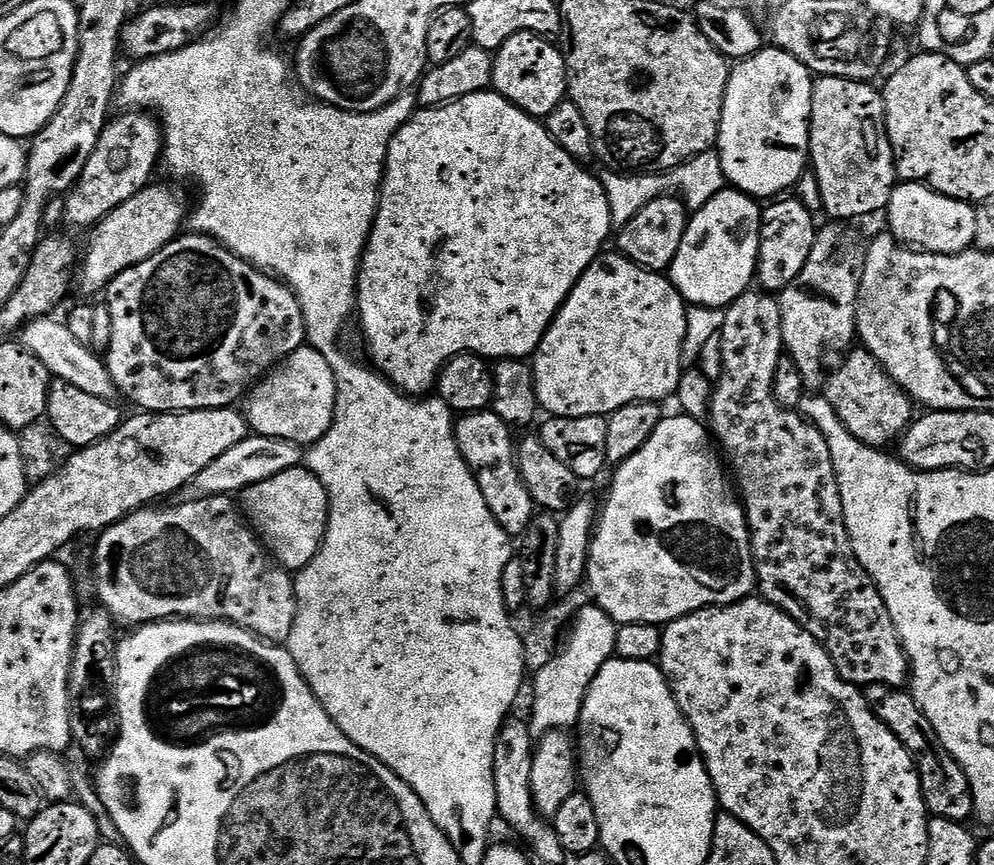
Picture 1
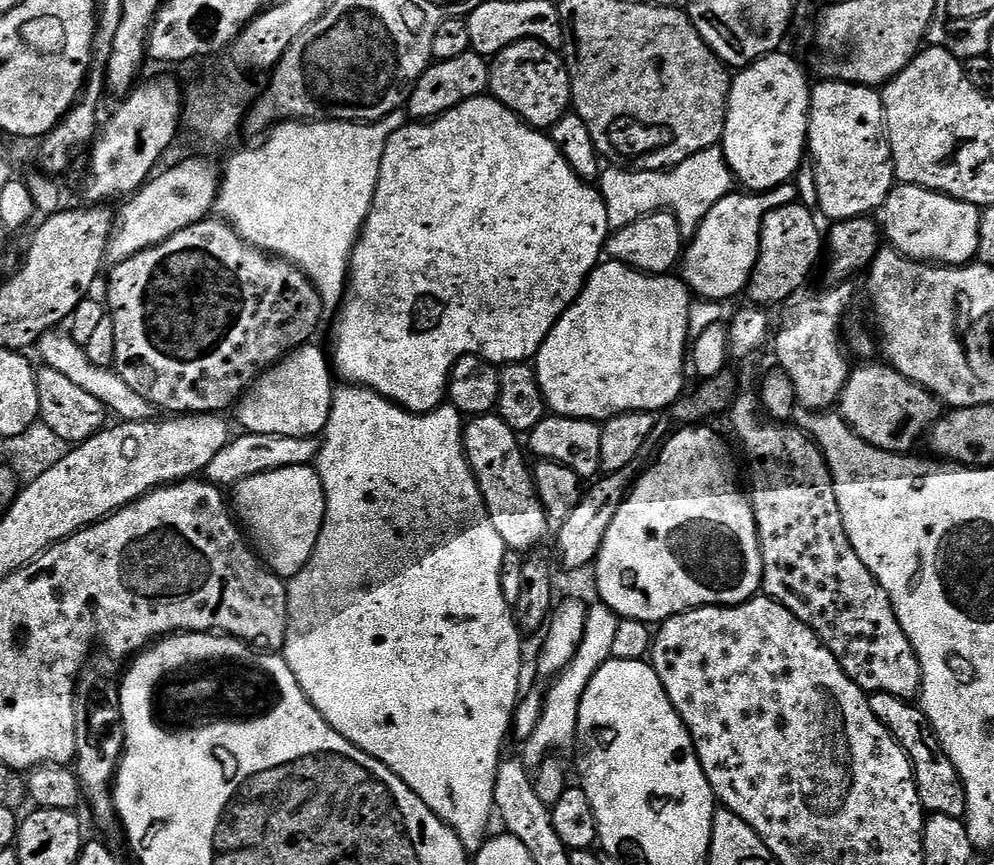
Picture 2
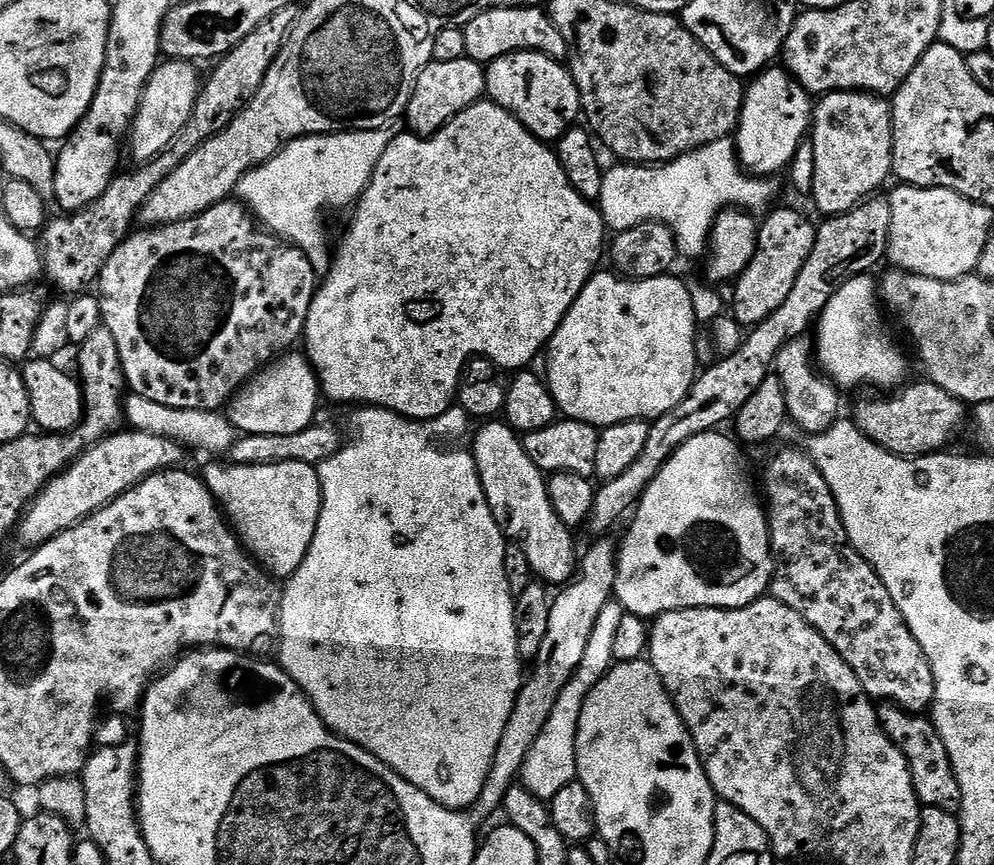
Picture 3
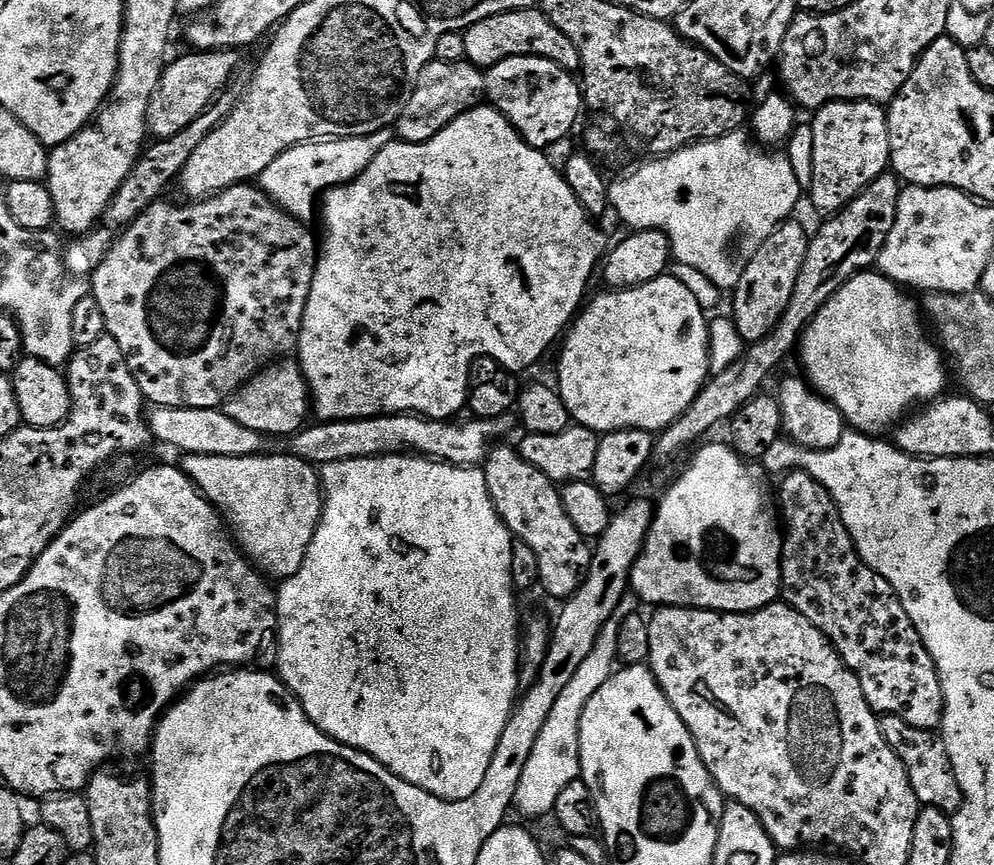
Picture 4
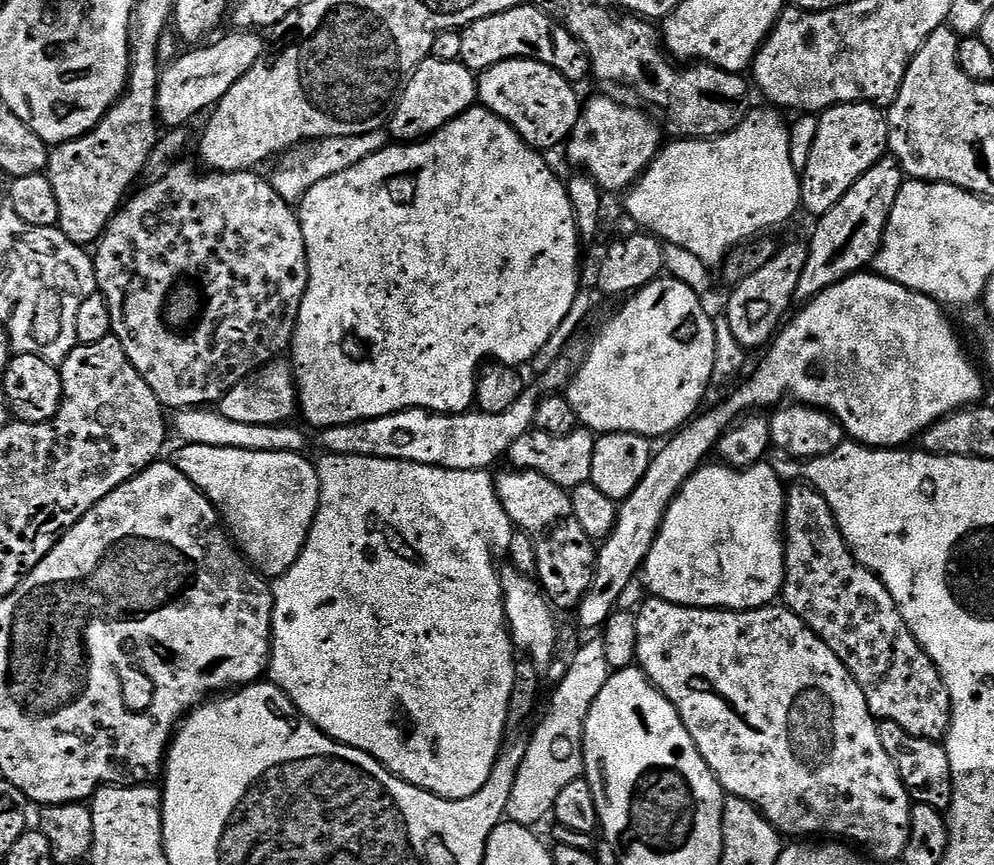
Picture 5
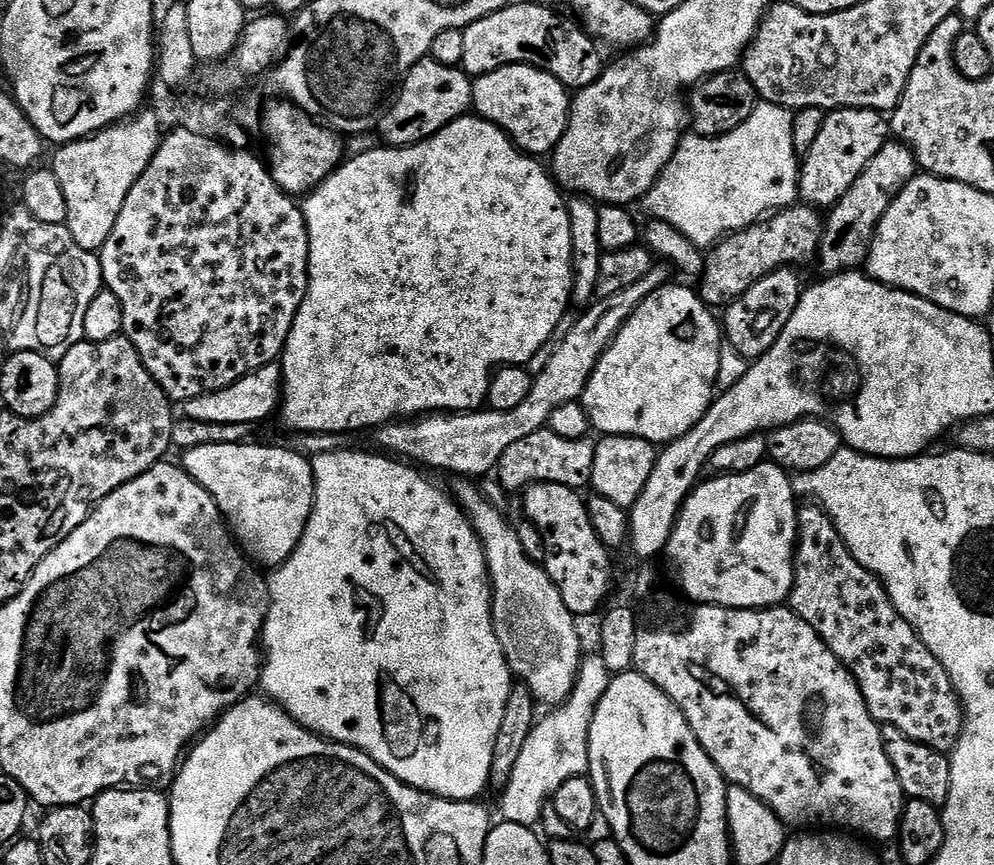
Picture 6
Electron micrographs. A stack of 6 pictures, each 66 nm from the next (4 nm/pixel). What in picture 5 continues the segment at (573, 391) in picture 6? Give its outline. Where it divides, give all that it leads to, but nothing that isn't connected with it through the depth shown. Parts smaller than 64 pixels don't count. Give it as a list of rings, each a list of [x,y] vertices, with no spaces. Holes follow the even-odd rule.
[[[562,358],[550,366],[550,370],[539,373],[541,392],[532,386],[525,387],[522,398],[505,410],[503,414],[486,414],[479,410],[467,412],[428,412],[425,408],[407,408],[382,418],[359,420],[325,428],[319,433],[320,444],[325,453],[334,456],[369,456],[383,460],[405,460],[459,472],[483,472],[491,464],[503,461],[510,446],[522,438],[522,434],[533,431],[538,406],[544,394],[556,394],[567,389],[574,375],[574,364]]]

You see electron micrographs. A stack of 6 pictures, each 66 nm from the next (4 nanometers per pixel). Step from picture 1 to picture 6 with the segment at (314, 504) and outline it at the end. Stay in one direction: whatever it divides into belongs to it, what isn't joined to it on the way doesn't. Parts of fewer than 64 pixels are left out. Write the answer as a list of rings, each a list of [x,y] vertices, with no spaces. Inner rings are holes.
[[[196,444],[185,450],[182,467],[214,498],[233,540],[253,564],[271,570],[285,564],[294,554],[314,506],[314,464],[307,455],[288,446],[271,448],[268,444]]]

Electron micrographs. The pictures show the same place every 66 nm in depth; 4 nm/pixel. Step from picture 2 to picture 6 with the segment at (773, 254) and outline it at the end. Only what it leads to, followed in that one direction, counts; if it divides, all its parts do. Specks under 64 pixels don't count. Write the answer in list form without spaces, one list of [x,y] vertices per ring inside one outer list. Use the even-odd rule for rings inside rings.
[[[792,268],[774,270],[766,274],[766,278],[754,282],[754,286],[750,286],[750,290],[746,290],[746,294],[742,294],[733,304],[727,305],[725,312],[728,313],[722,316],[723,335],[726,342],[747,361],[757,360],[766,354],[770,346],[778,342],[778,334],[782,334],[786,322],[790,322],[790,314],[794,314],[802,291],[800,276],[796,272],[799,271]]]

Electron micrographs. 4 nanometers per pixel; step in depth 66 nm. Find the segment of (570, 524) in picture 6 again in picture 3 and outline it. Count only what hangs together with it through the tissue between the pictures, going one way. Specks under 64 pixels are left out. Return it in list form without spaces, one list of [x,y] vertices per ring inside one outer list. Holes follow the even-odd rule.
[[[493,418],[481,423],[479,427],[480,429],[477,430],[476,437],[473,438],[472,445],[470,445],[470,451],[476,463],[478,478],[482,482],[482,490],[486,494],[486,502],[494,514],[494,522],[498,522],[500,531],[504,533],[505,537],[511,543],[517,544],[522,550],[522,554],[526,554],[533,573],[545,585],[567,585],[578,572],[576,540],[572,537],[575,536],[573,529],[567,528],[562,522],[562,518],[558,518],[554,506],[550,506],[546,474],[538,466],[534,466],[530,454],[526,454],[523,439],[503,419]]]

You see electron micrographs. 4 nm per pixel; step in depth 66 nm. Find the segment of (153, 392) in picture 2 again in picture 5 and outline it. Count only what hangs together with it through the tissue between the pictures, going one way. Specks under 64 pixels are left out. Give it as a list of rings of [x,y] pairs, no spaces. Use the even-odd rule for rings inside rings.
[[[184,163],[173,164],[160,178],[148,182],[136,197],[133,195],[113,216],[94,248],[96,287],[99,295],[106,298],[106,306],[110,306],[112,335],[118,338],[118,342],[122,342],[122,350],[126,350],[126,358],[130,358],[134,370],[142,374],[146,386],[154,390],[154,394],[168,410],[215,405],[238,382],[247,380],[252,373],[258,372],[263,364],[283,357],[292,343],[298,310],[302,306],[302,298],[308,285],[308,259],[297,209],[281,198],[265,177],[263,180],[256,176],[260,174],[252,170],[213,172]]]

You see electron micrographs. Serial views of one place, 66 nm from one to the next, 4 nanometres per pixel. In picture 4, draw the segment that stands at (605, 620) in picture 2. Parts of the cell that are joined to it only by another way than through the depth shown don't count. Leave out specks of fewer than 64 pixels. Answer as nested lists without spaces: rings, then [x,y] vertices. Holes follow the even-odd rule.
[[[629,590],[624,593],[614,608],[614,614],[607,620],[603,630],[599,632],[594,648],[582,660],[582,665],[578,666],[577,673],[562,690],[562,694],[558,696],[557,704],[553,707],[553,712],[550,713],[546,725],[542,726],[542,731],[534,744],[534,750],[531,751],[530,759],[526,762],[526,767],[522,772],[521,781],[518,782],[518,788],[515,790],[514,806],[520,813],[530,818],[551,815],[555,811],[558,794],[570,782],[579,779],[582,712],[590,698],[605,685],[615,671],[618,630],[621,629],[621,623],[625,618],[636,612],[639,606],[640,599],[635,592]]]

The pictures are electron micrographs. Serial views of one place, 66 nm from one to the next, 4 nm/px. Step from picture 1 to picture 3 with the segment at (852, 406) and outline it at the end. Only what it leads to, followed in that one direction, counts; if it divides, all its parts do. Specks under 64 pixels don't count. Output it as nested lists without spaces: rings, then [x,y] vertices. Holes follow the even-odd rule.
[[[909,383],[891,394],[872,394],[876,396],[858,401],[854,422],[860,427],[860,432],[895,456],[911,458],[945,451],[949,447],[948,443],[963,428],[965,431],[970,412],[964,401],[942,390],[942,386],[923,383]]]

